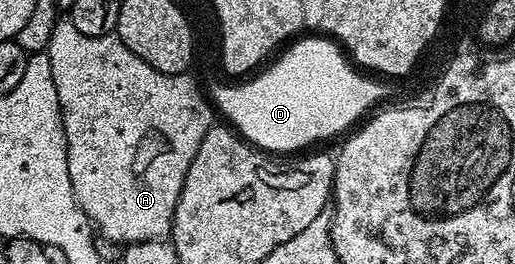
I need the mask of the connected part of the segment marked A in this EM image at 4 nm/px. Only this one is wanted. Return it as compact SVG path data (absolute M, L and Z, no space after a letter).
M68 17L59 18L58 22L54 24L50 44L44 48L44 53L50 58L52 81L56 81L56 97L60 97L60 109L68 149L68 177L72 177L72 189L76 201L84 209L90 222L94 224L97 234L123 245L153 239L166 239L170 233L170 222L174 216L176 201L180 201L180 189L184 189L184 177L188 177L188 165L192 165L192 157L196 157L196 149L200 149L200 141L204 141L204 137L216 123L215 108L204 94L200 83L198 87L197 81L190 73L185 75L160 73L160 69L152 69L152 65L148 65L148 61L140 61L140 57L136 57L136 53L132 53L132 49L128 49L128 45L124 45L124 41L120 41L117 34L88 37L84 33L80 33Z

